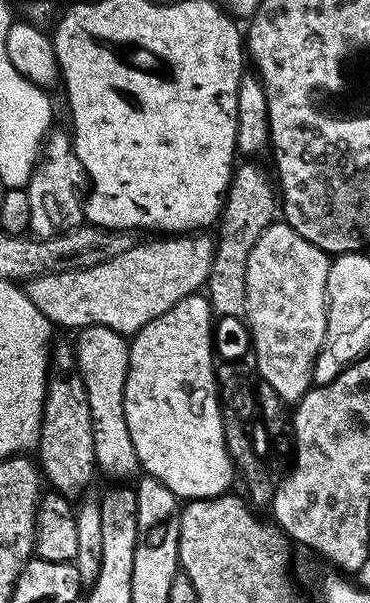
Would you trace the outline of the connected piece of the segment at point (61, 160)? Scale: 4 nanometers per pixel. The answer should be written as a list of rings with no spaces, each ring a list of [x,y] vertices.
[[[52,129],[48,131],[47,137],[44,139],[43,146],[39,152],[39,159],[35,162],[35,168],[25,188],[29,197],[29,231],[34,238],[48,239],[54,235],[72,231],[73,228],[80,226],[84,222],[84,200],[81,198],[81,191],[79,195],[78,185],[75,184],[76,167],[77,160],[70,134],[66,130],[58,131],[58,129]]]

